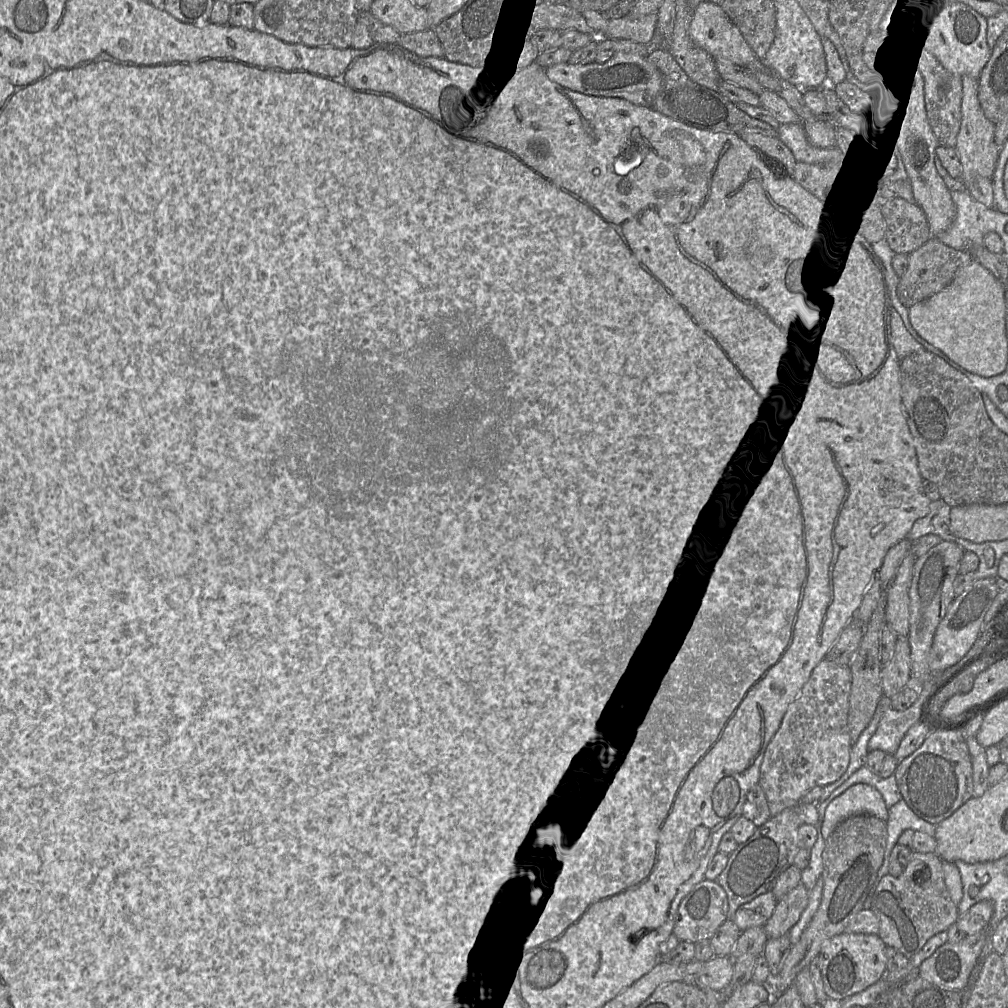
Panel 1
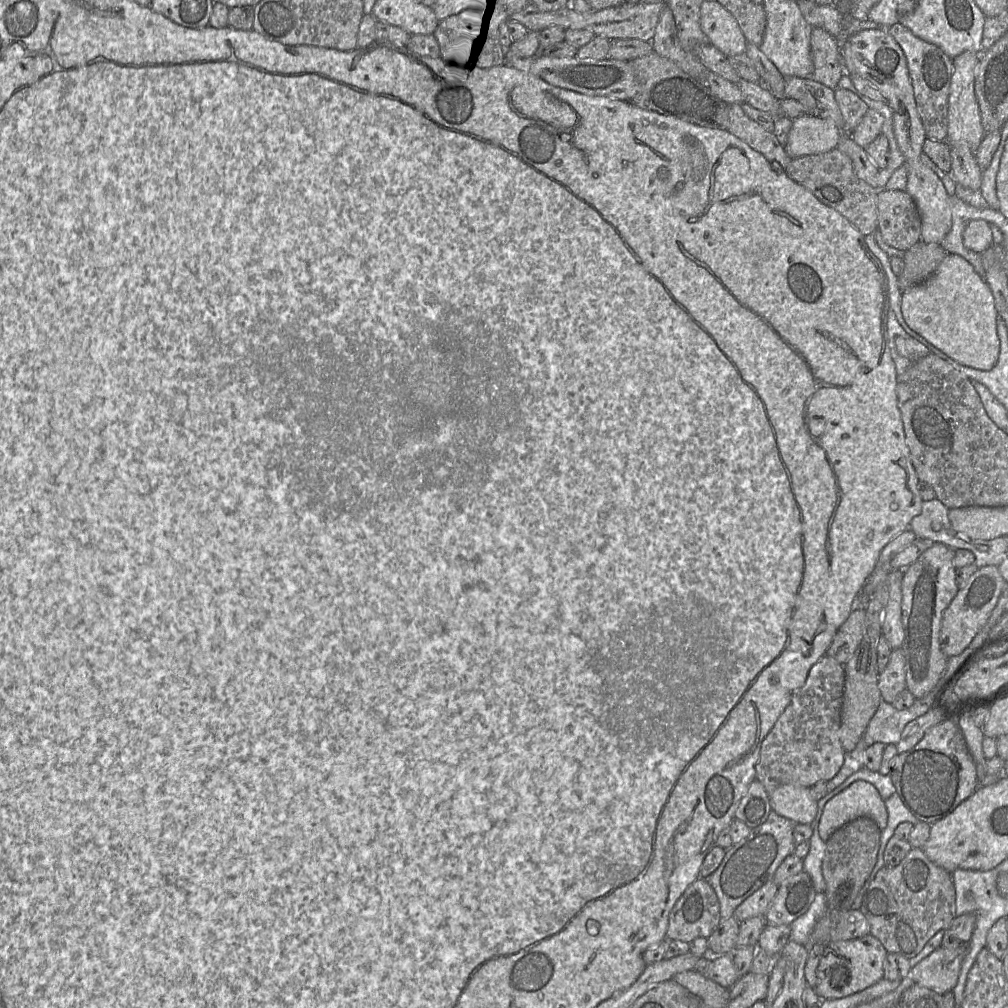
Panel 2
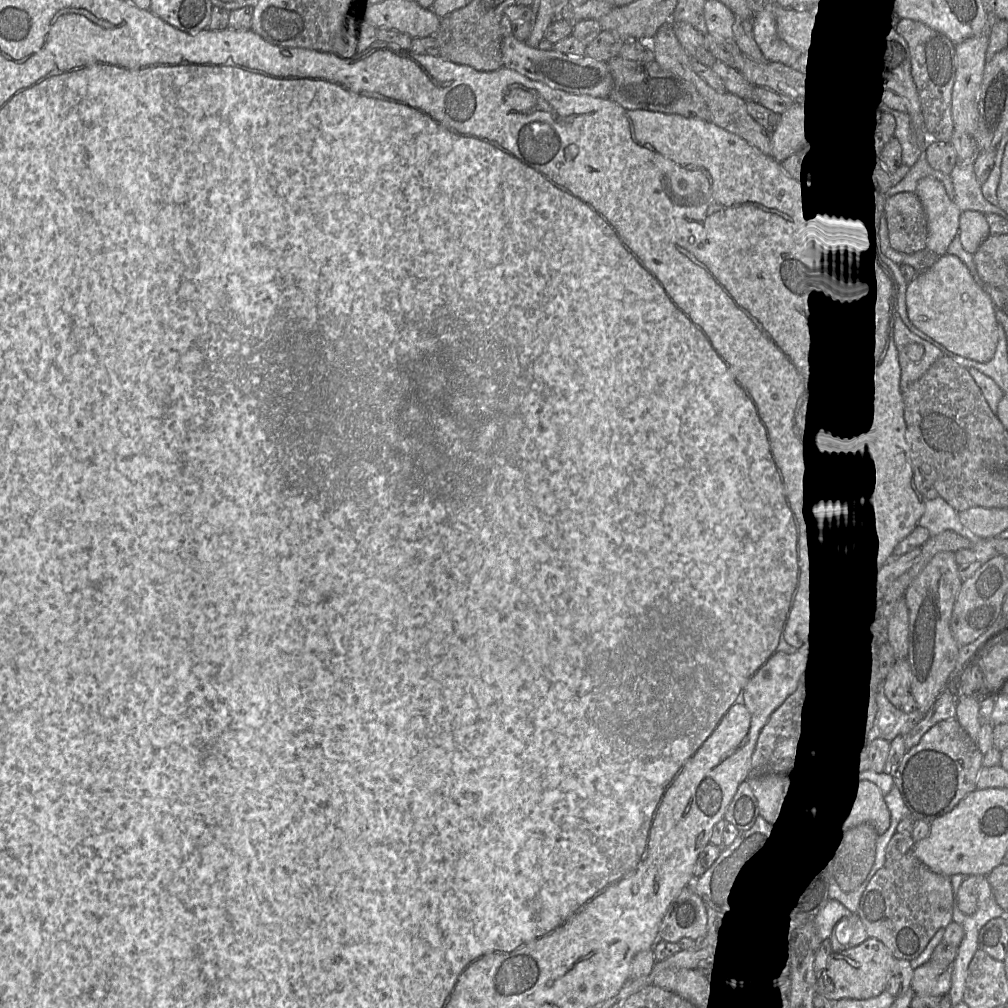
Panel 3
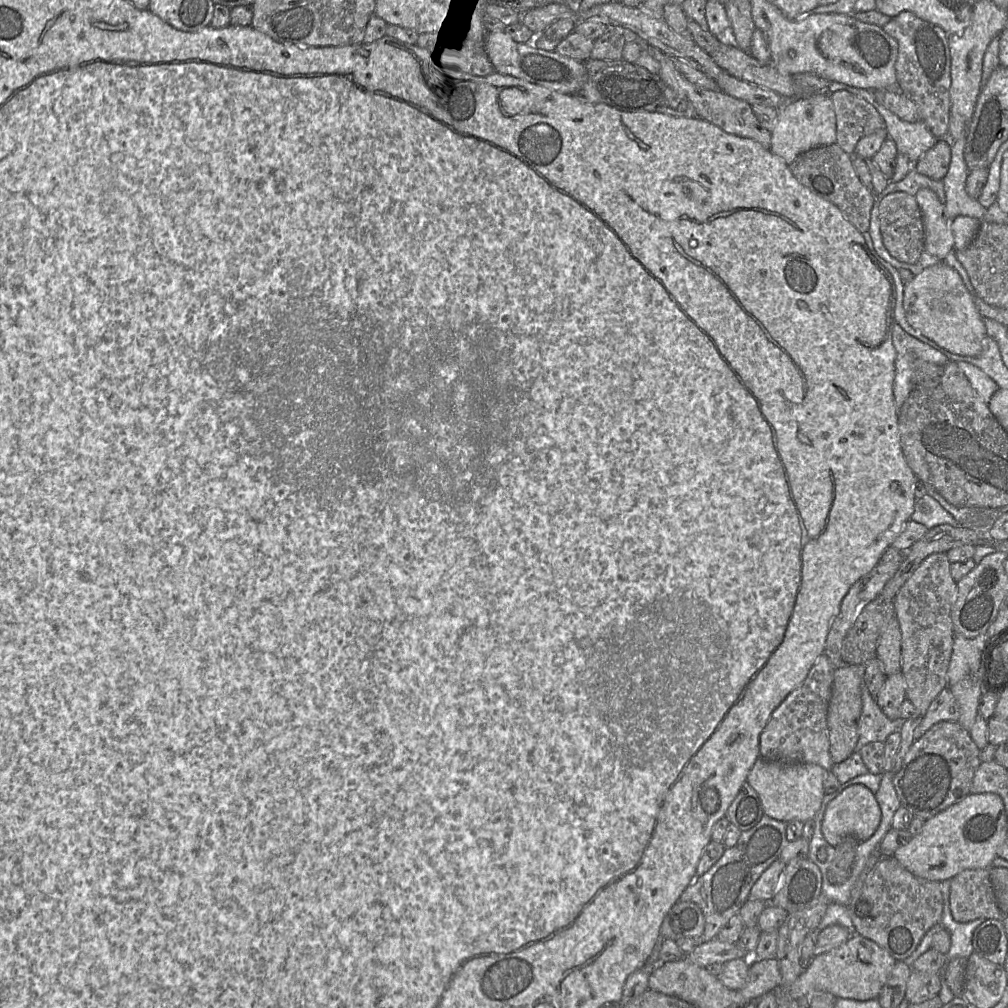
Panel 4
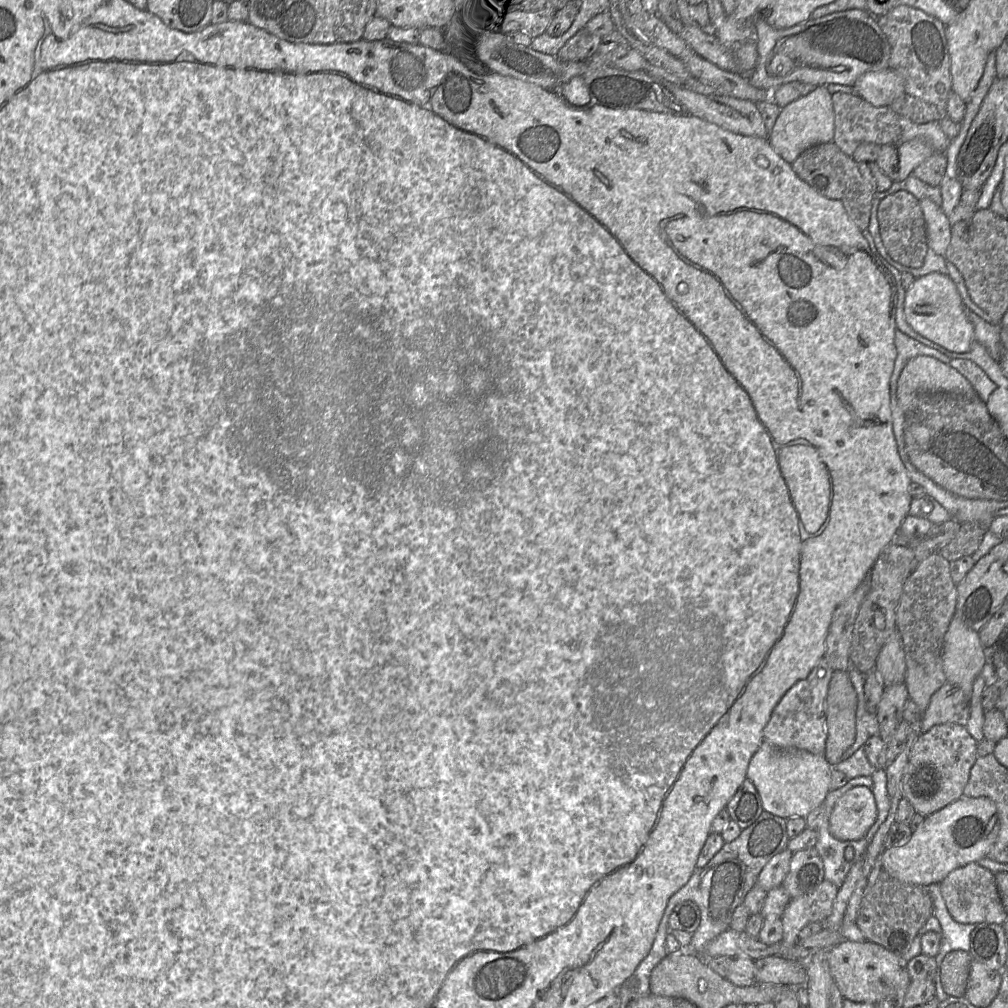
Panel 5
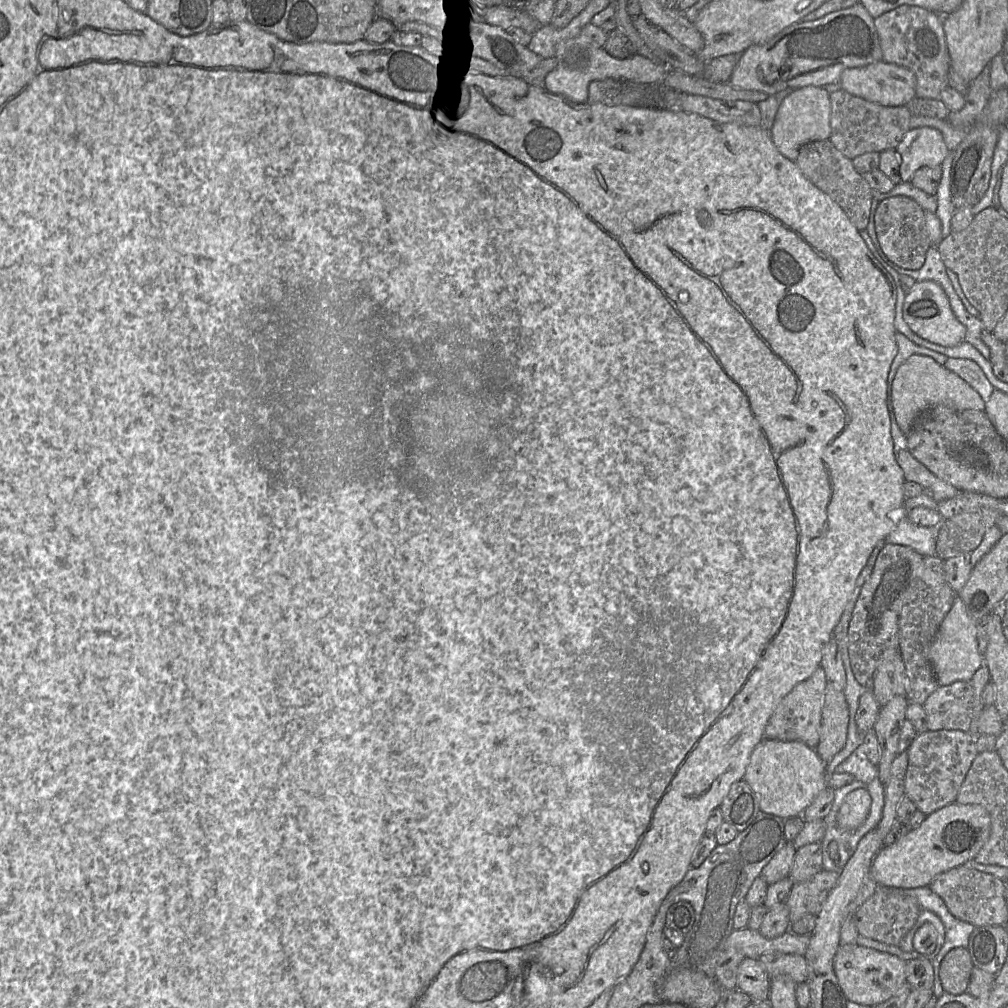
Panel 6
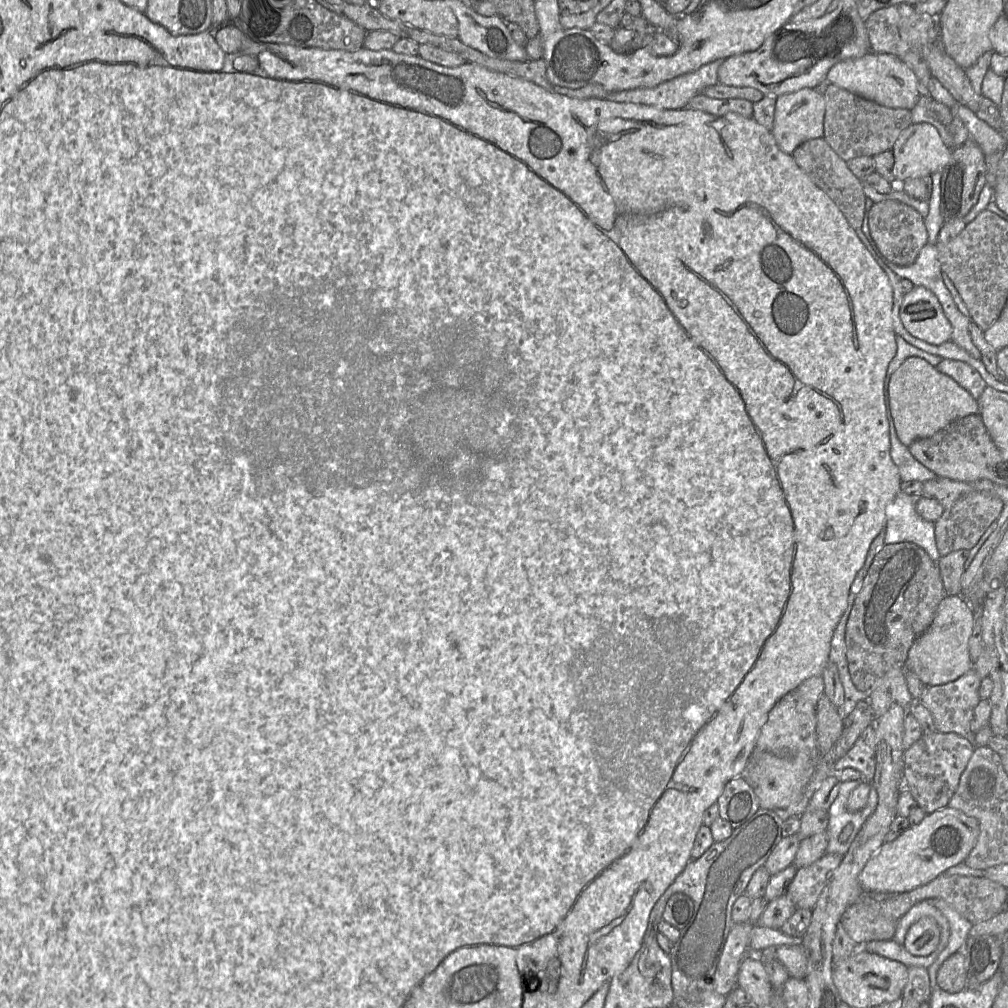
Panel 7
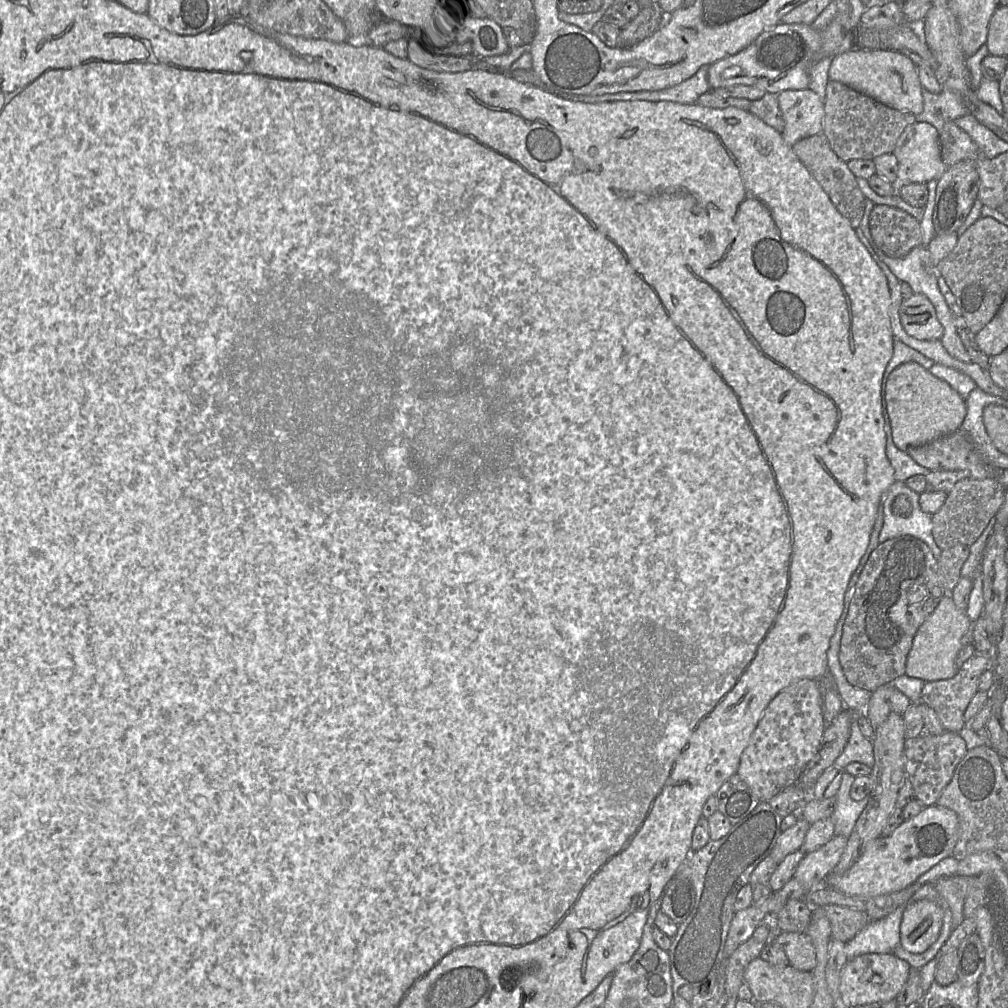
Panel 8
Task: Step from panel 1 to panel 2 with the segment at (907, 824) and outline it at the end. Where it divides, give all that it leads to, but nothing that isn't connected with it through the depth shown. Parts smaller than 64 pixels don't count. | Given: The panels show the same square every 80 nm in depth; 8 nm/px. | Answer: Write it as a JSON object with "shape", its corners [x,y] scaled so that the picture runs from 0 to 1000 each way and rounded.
{"shape":[[[887,787],[885,790],[878,794],[878,800],[881,806],[881,815],[878,822],[874,824],[870,855],[862,871],[859,873],[856,881],[849,890],[845,898],[845,902],[851,903],[854,900],[855,893],[860,881],[868,871],[870,865],[878,859],[877,843],[882,832],[887,828],[889,820],[895,815],[903,815],[906,819],[913,815],[913,813],[906,810],[905,807],[898,801],[890,787]]]}

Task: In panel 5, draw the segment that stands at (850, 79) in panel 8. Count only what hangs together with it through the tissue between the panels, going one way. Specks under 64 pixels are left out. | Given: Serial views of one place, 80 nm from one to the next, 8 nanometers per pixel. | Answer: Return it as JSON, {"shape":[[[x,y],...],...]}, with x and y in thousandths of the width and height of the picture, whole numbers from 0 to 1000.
{"shape":[[[884,67],[858,71],[846,84],[849,94],[868,106],[882,105],[898,92],[896,76]]]}

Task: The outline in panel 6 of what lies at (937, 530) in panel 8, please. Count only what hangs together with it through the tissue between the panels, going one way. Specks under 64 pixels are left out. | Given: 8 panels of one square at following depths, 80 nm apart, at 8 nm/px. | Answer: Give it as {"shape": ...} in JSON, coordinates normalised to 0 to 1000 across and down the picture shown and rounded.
{"shape":[[[986,505],[953,509],[937,515],[931,524],[929,549],[938,556],[955,549],[963,549],[974,538],[978,527],[988,520],[993,511]]]}

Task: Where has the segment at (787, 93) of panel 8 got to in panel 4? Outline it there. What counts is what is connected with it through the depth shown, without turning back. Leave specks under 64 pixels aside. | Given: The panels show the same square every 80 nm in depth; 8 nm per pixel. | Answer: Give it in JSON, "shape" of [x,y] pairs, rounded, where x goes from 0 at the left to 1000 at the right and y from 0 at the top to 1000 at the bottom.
{"shape":[[[811,91],[802,97],[779,100],[765,131],[764,150],[784,164],[794,153],[807,147],[829,142],[829,115],[821,91]]]}

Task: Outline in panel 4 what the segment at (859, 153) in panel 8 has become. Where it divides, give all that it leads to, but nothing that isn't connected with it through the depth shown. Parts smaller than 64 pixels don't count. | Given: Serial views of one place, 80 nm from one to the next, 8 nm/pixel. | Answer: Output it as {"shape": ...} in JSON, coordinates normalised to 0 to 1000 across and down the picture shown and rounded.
{"shape":[[[833,89],[823,93],[829,115],[829,143],[846,154],[850,141],[878,126],[872,111],[859,99]]]}

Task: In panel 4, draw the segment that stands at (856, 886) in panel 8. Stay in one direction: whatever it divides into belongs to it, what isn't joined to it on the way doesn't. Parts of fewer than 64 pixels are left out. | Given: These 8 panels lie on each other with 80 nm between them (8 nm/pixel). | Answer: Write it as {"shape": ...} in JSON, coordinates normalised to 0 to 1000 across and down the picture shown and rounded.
{"shape":[[[986,787],[961,788],[919,813],[914,825],[893,839],[886,850],[912,871],[943,873],[958,862],[981,862],[998,827],[999,811],[994,792]]]}

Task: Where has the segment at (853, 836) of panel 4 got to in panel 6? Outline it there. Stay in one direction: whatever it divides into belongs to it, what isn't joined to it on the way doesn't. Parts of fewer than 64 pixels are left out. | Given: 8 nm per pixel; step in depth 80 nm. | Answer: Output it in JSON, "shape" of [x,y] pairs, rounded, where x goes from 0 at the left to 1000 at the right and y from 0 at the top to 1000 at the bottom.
{"shape":[[[852,782],[841,787],[831,805],[831,819],[841,824],[854,820],[862,809],[864,797],[860,783]]]}

